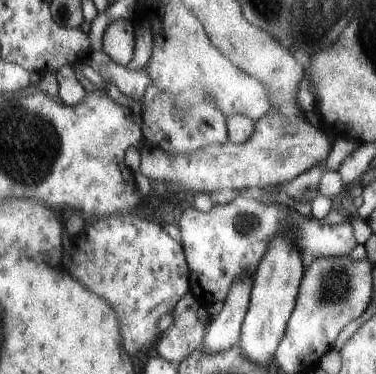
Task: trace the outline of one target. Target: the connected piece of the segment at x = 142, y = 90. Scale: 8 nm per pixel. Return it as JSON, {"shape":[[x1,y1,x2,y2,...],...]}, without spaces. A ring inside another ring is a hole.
{"shape":[[92,50,92,58,90,58,88,66,96,68,96,70,100,68,100,72,108,72,106,80,114,80,114,84,124,94,124,98,128,98,130,106,134,106,134,104,144,106,144,98,146,98,146,94,148,94,148,90,152,86,152,80,146,74,146,70,130,72,128,68,118,66,116,62,108,60,104,50],[100,60,104,62,102,68,100,68]]}

